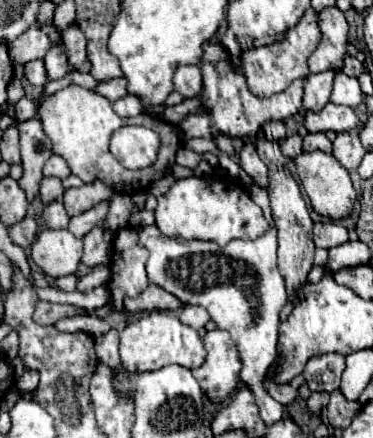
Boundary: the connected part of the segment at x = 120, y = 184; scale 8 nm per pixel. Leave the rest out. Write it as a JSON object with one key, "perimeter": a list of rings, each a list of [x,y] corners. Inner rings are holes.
{"perimeter":[[[68,85],[64,89],[56,91],[54,95],[44,97],[38,103],[38,119],[42,121],[44,133],[52,141],[52,153],[64,157],[74,175],[78,175],[84,183],[92,183],[92,181],[100,179],[100,181],[108,183],[116,193],[130,193],[130,191],[132,191],[132,195],[140,193],[146,187],[150,187],[154,181],[158,181],[162,175],[166,175],[170,171],[170,165],[174,163],[174,155],[182,143],[180,133],[174,125],[170,125],[162,119],[152,119],[148,113],[140,113],[138,117],[132,117],[132,119],[122,119],[112,111],[112,105],[108,99],[104,99],[96,91],[90,91],[90,89],[84,89],[78,85]],[[124,125],[142,125],[142,127],[148,127],[158,133],[160,151],[158,151],[158,159],[154,161],[154,165],[144,167],[140,171],[130,171],[112,157],[112,153],[108,151],[108,139],[110,139],[112,131],[116,131]]]}

